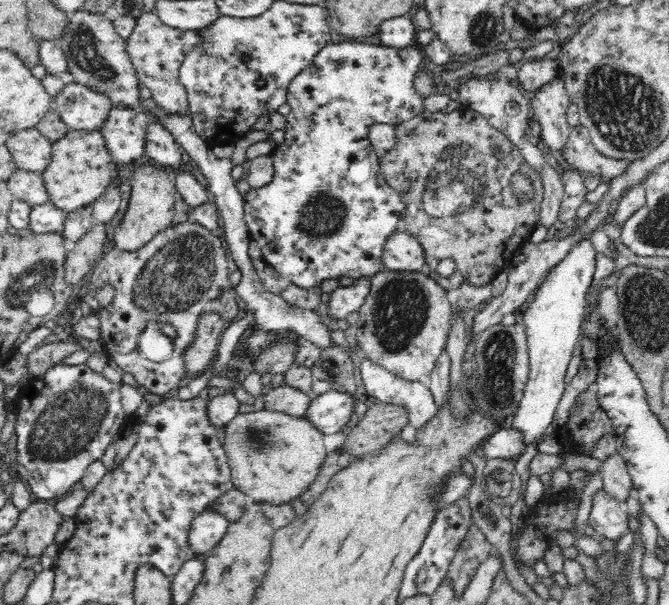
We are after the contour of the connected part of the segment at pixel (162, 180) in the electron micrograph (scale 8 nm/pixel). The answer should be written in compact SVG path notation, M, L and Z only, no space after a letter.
M140 165L134 168L130 179L130 200L128 208L114 231L115 246L120 250L133 251L144 246L161 230L168 228L174 218L174 204L178 198L175 181L165 169L152 165Z

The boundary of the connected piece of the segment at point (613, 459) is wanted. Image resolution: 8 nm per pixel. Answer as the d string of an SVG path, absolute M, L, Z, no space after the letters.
M616 452L602 461L603 487L609 495L624 501L633 487L624 457Z

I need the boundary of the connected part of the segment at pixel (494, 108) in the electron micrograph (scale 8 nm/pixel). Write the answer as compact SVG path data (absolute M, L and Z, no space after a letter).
M466 75L454 89L458 93L457 101L462 110L474 110L482 116L495 130L502 133L508 141L518 146L527 164L538 175L544 166L544 157L536 145L526 142L531 129L530 103L522 97L518 87L513 82L496 80L492 77L479 78L478 75Z

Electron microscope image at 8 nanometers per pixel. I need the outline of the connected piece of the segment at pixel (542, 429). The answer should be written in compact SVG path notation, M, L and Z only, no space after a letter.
M588 237L579 240L563 257L558 264L555 264L548 271L546 278L538 285L531 302L521 313L521 322L525 326L527 337L527 351L529 354L529 379L523 392L523 397L519 402L517 411L511 420L506 422L513 430L521 434L521 444L523 448L530 448L532 444L539 444L544 435L551 431L552 420L556 414L556 406L560 402L562 392L564 392L564 374L566 366L572 358L572 350L580 341L580 324L585 319L587 306L587 294L589 293L594 272L596 270L597 253Z

